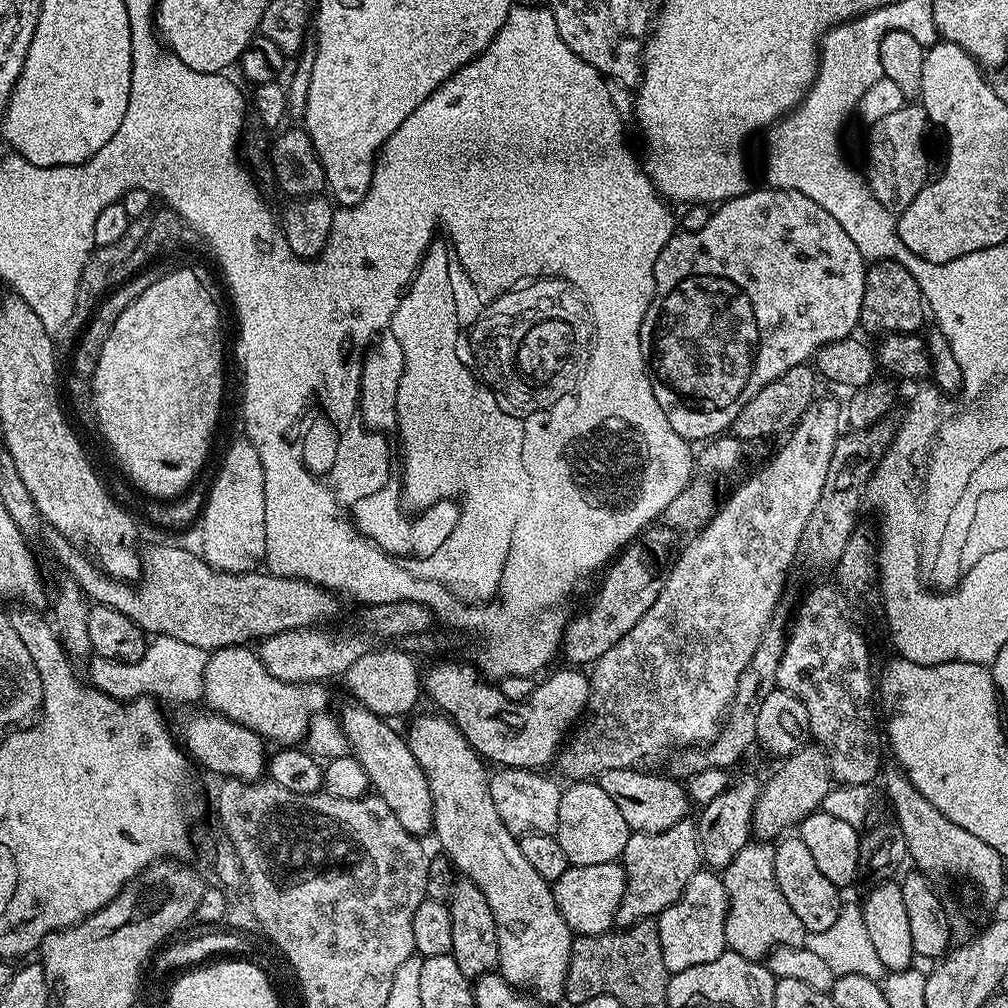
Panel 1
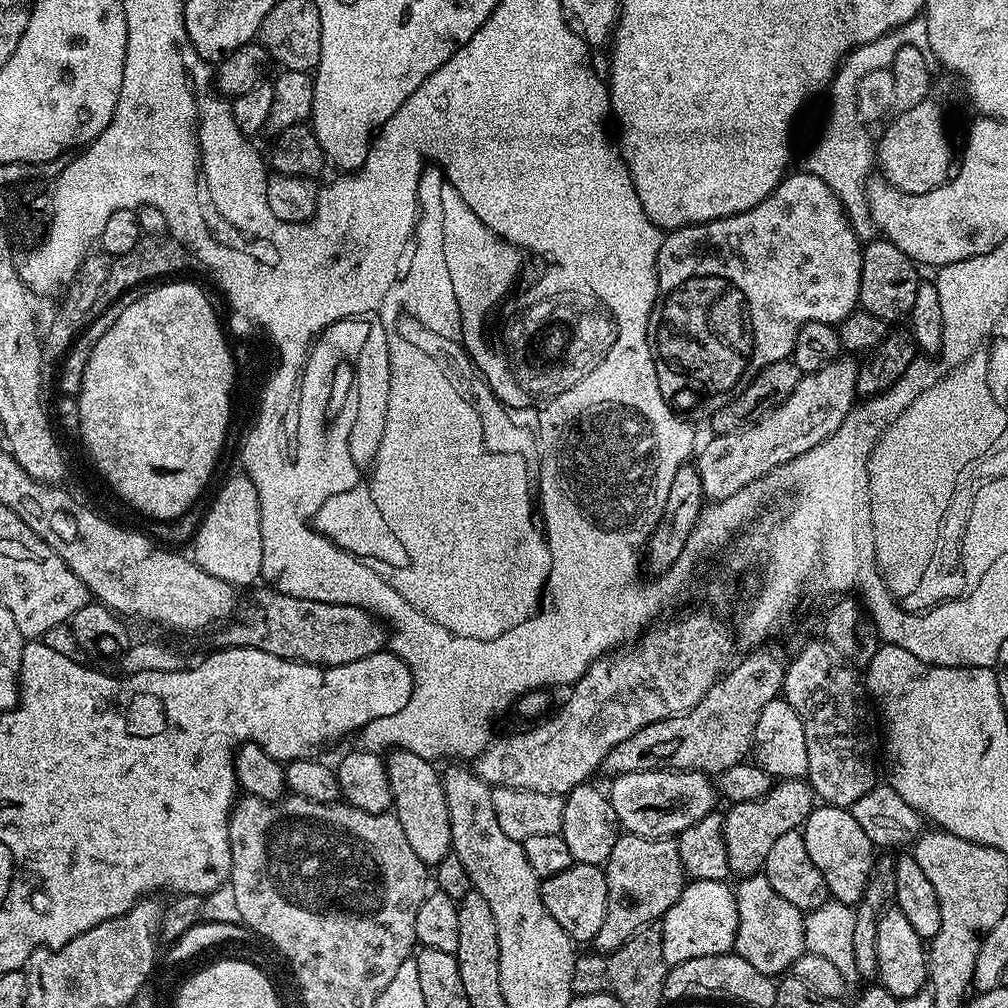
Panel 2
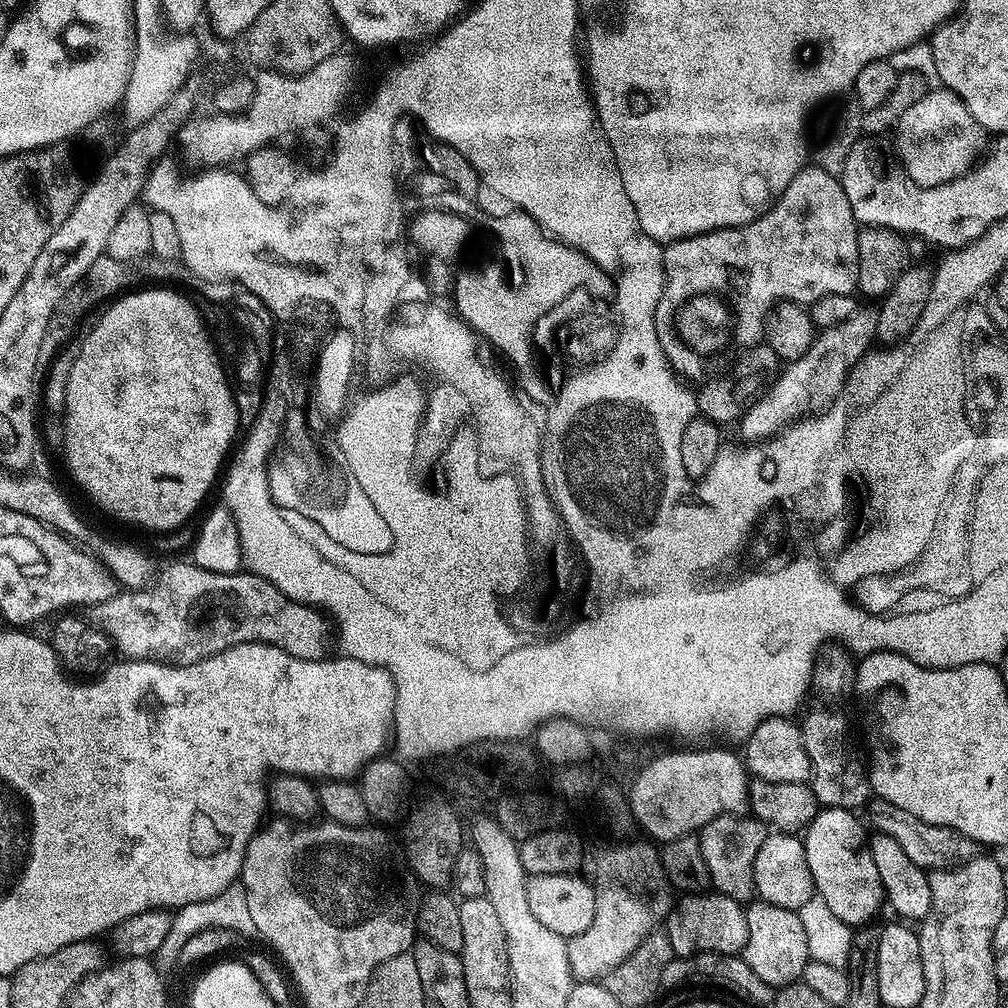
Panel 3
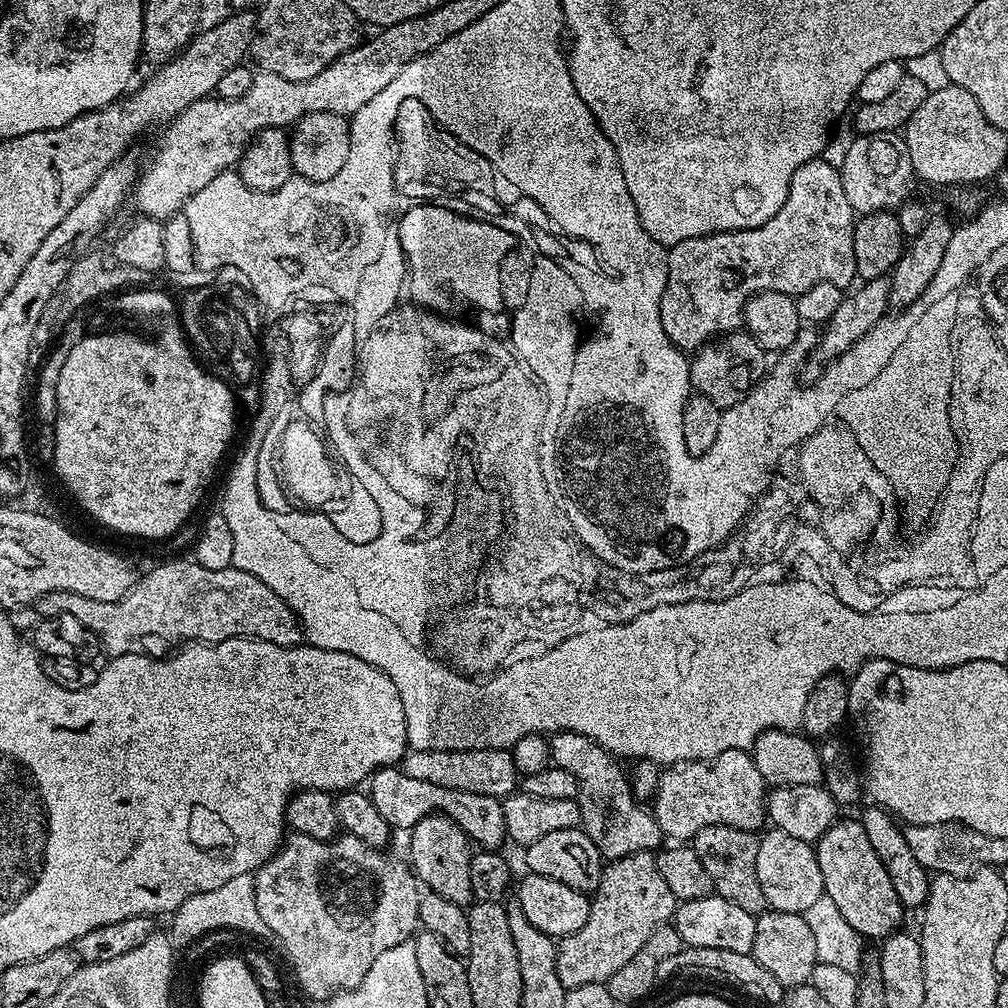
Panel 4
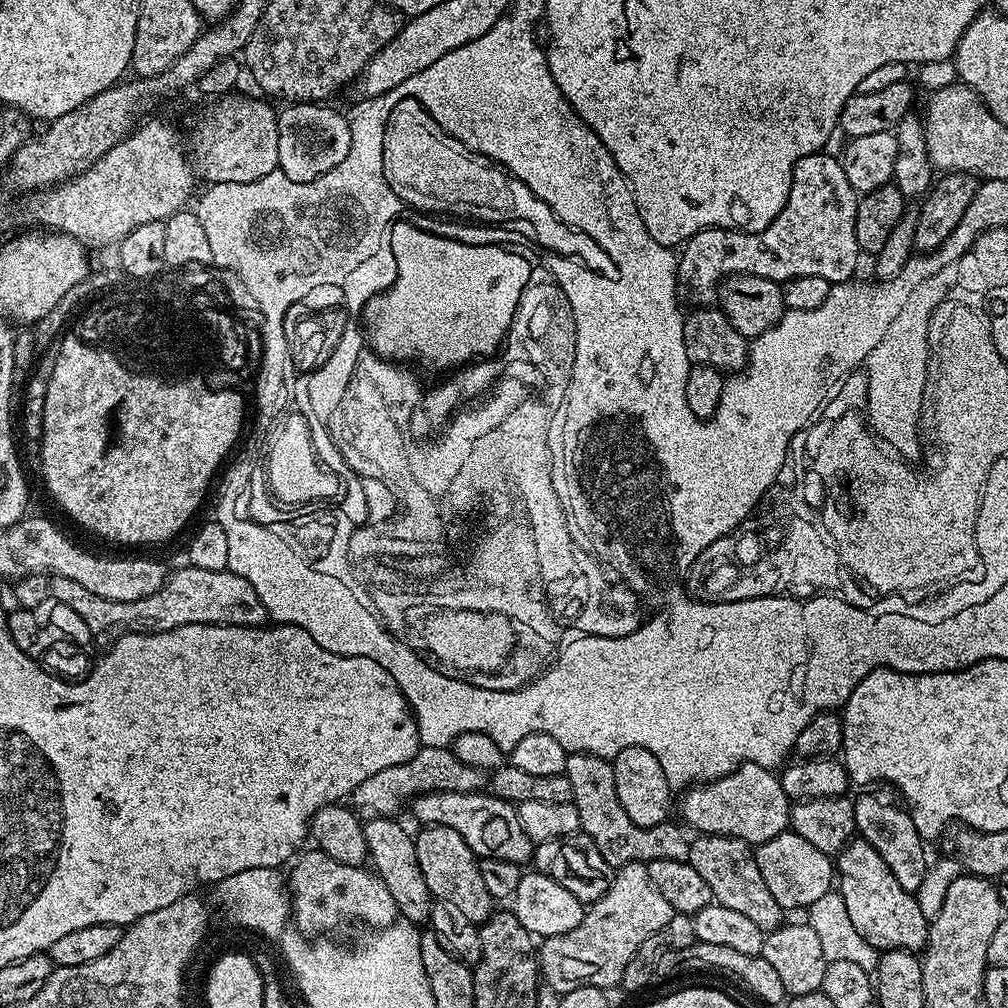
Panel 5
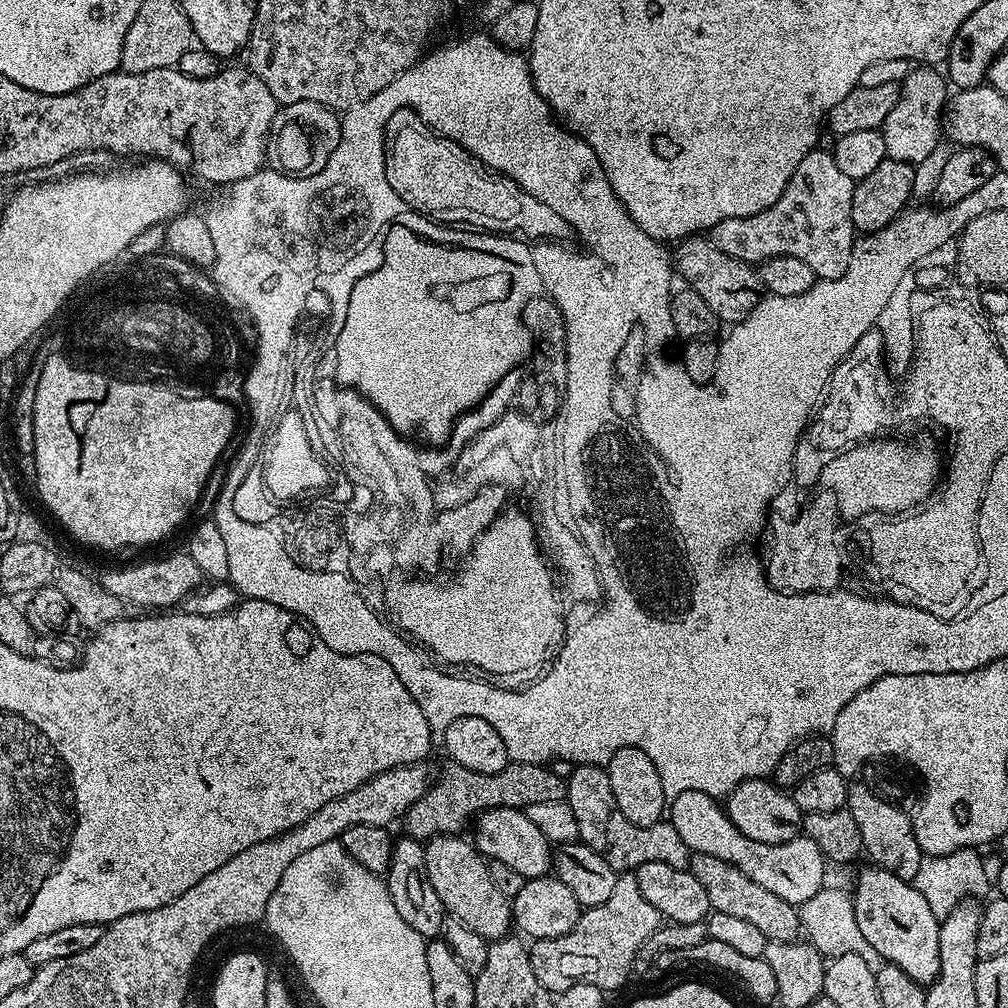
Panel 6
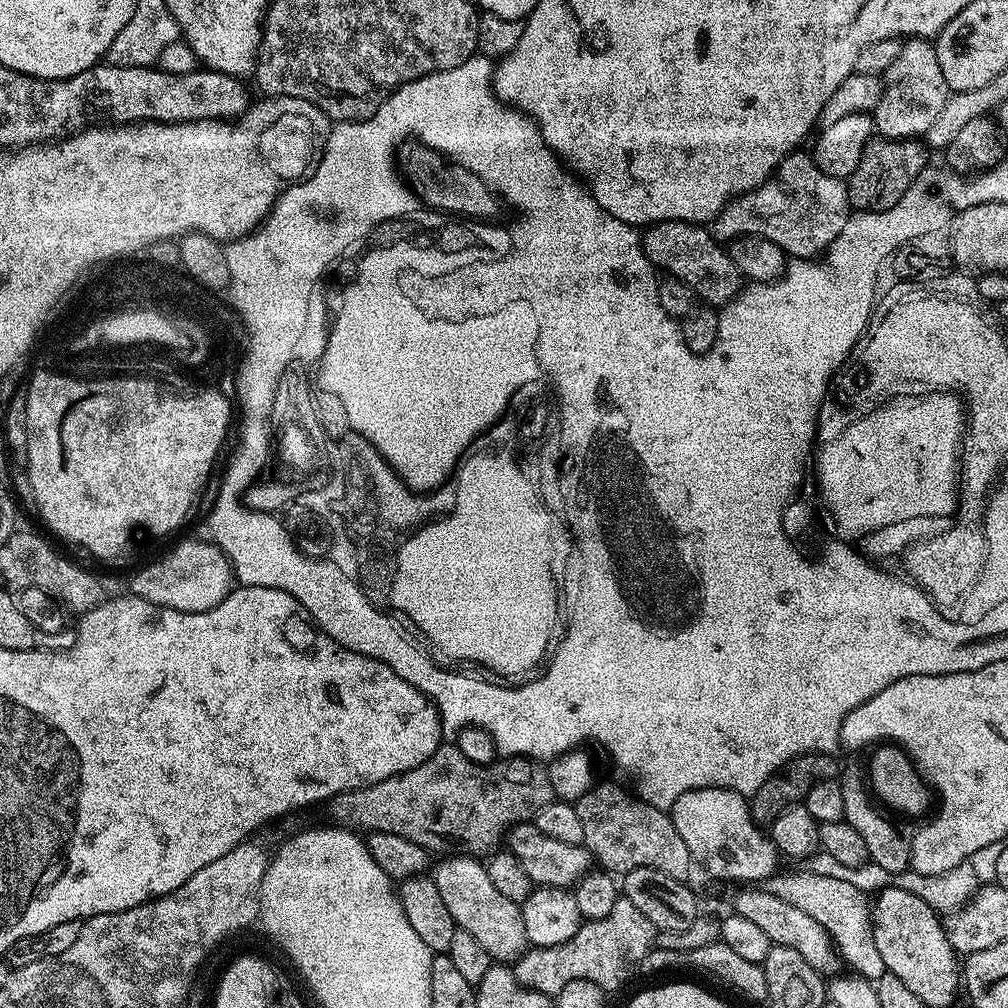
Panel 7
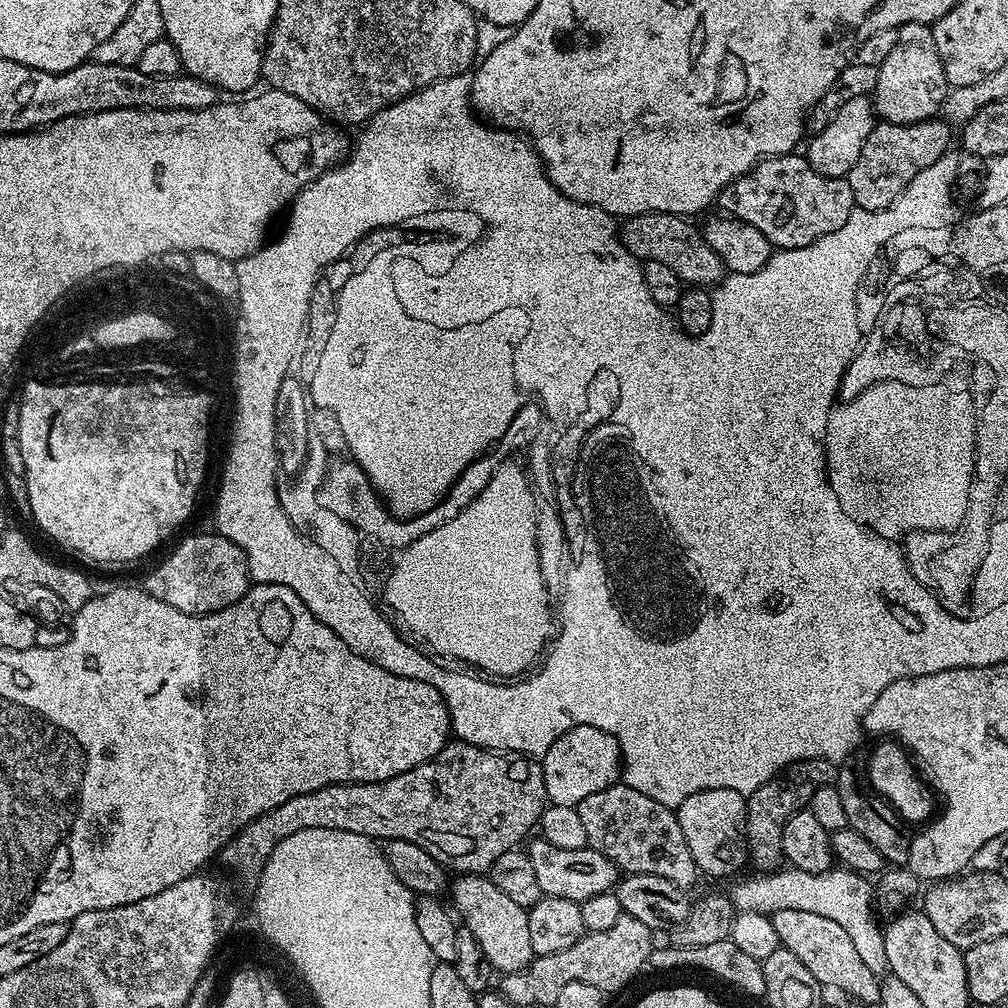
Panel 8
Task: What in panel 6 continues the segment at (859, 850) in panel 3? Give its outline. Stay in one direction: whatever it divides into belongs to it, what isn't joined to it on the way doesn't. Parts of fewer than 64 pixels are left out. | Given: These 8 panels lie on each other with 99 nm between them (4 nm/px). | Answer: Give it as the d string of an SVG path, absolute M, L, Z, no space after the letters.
M867 866L856 876L856 888L851 889L854 902L854 918L858 918L858 930L862 930L866 942L878 950L881 961L898 966L914 978L914 982L922 985L933 984L938 978L940 955L938 954L938 938L940 937L940 919L934 916L929 903L922 898L915 886L907 880L890 874L885 868Z

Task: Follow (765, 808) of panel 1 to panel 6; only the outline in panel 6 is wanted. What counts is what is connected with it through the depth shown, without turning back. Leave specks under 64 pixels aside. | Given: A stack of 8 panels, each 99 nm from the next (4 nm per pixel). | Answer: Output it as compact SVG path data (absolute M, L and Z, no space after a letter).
M695 854L690 860L690 871L698 883L706 890L706 898L710 898L712 912L730 914L733 918L742 918L762 930L762 934L769 942L790 942L801 935L800 913L797 905L778 898L778 894L770 894L766 886L758 886L742 870L722 862L722 858L713 858L711 854Z

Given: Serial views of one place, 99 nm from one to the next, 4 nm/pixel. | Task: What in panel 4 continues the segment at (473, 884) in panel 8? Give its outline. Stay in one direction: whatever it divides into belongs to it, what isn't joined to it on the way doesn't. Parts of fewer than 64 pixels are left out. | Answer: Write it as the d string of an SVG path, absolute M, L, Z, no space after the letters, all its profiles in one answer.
M433 814L422 818L412 829L408 840L408 852L412 855L410 867L419 883L425 889L449 902L463 904L473 903L474 897L470 886L470 841L468 835L450 818Z

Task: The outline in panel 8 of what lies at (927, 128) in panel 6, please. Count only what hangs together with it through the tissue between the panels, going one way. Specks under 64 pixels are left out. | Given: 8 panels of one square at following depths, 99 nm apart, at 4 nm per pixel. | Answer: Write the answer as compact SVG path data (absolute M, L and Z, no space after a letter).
M918 22L903 24L897 28L897 41L890 54L878 67L878 82L874 93L874 111L885 124L917 124L931 120L944 107L944 100L950 91L946 70L942 70L942 58L938 58L938 46L934 46L931 27Z

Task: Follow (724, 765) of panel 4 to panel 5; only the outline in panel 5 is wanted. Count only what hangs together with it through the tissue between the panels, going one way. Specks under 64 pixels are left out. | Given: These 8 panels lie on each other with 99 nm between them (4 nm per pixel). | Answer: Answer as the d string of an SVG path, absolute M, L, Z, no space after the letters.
M740 764L722 778L687 789L683 796L683 823L689 829L697 828L695 831L700 834L733 836L745 840L747 844L759 846L790 828L788 818L792 813L792 804L782 790L779 775L771 768Z

